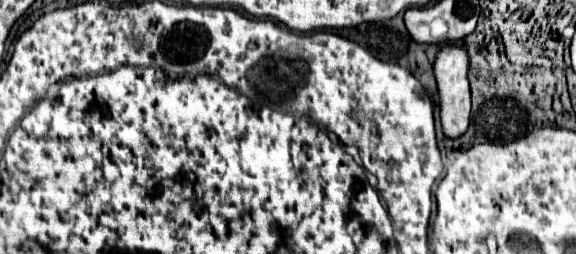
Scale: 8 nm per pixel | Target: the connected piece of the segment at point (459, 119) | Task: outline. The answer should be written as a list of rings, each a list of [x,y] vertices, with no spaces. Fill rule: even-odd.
[[[443,46],[435,60],[435,78],[439,86],[439,98],[441,98],[441,124],[449,138],[459,138],[467,126],[471,116],[471,92],[469,92],[469,54],[461,46]]]

